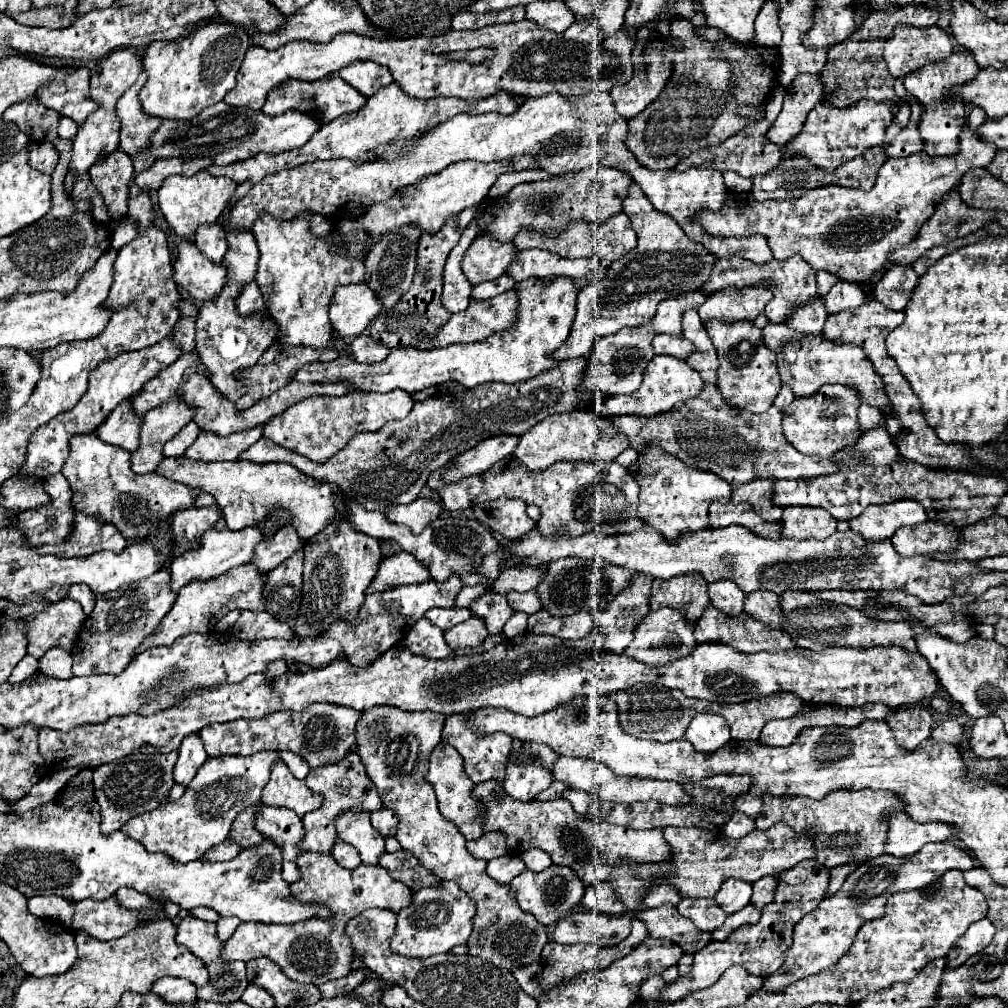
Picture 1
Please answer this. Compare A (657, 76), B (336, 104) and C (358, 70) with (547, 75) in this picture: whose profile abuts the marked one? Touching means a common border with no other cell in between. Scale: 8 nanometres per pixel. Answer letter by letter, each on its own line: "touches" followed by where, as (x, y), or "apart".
A: touches (631, 62)
B: touches (287, 80)
C: touches (364, 59)

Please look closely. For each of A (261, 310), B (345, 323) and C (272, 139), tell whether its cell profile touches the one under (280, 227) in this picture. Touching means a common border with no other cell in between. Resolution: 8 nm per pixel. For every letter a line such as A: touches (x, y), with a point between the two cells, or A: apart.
A: touches (263, 298)
B: touches (330, 301)
C: apart

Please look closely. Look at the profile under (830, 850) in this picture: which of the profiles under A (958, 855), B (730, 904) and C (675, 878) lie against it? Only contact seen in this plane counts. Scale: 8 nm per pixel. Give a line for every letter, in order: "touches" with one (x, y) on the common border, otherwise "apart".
A: touches (872, 858)
B: apart
C: touches (794, 831)

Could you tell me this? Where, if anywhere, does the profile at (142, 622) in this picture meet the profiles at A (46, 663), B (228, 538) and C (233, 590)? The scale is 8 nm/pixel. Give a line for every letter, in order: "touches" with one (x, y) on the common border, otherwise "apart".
A: touches (71, 663)
B: touches (169, 581)
C: touches (158, 624)

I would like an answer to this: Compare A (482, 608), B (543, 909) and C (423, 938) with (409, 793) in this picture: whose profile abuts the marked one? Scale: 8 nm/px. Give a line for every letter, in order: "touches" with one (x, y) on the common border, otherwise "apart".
A: apart
B: touches (522, 909)
C: touches (470, 899)

